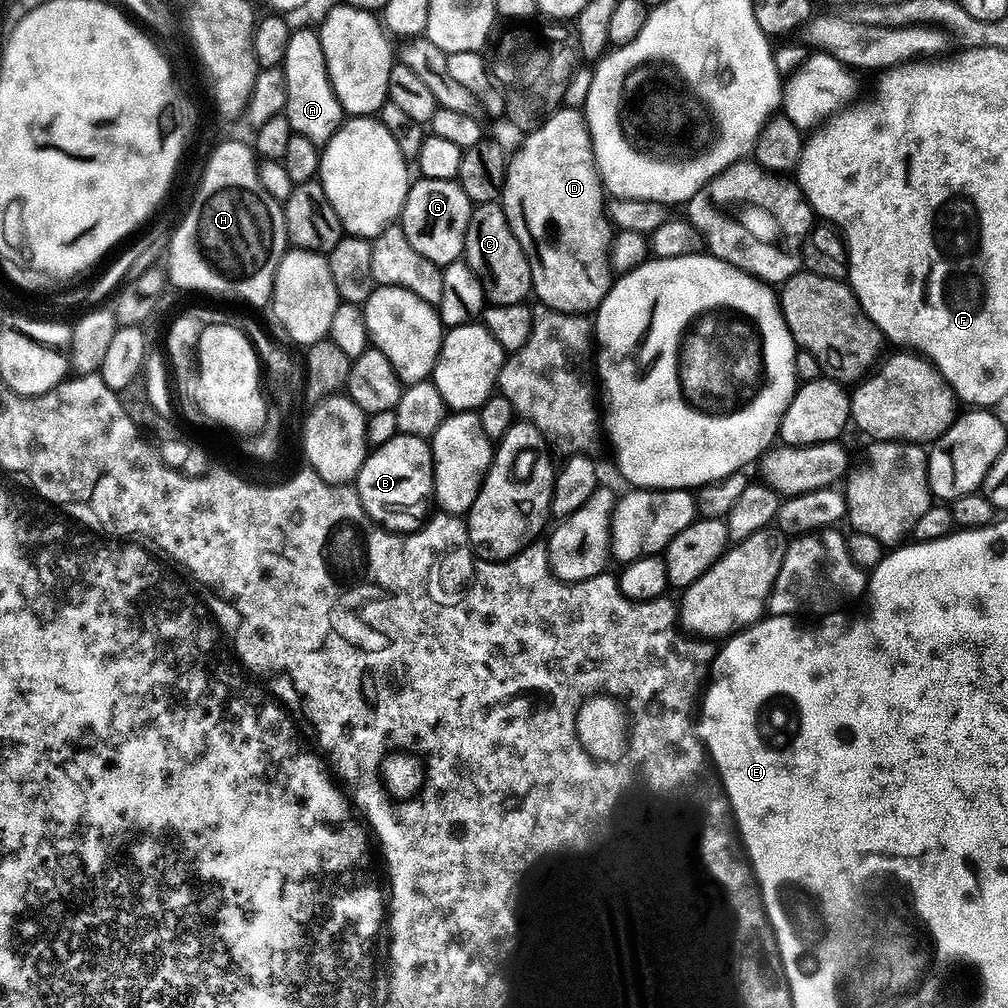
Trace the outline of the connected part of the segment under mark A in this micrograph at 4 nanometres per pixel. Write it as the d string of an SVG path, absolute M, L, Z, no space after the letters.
M296 28L290 34L290 42L286 46L286 58L282 65L286 84L286 100L282 115L290 122L293 133L310 138L318 146L327 144L328 139L340 129L346 113L332 89L332 83L326 70L326 58L322 54L322 42L319 31L312 28Z

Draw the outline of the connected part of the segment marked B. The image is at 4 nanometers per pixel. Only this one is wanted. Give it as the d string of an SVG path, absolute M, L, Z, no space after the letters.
M397 434L390 442L372 448L358 470L354 487L369 518L381 528L401 534L415 532L425 523L428 503L434 500L431 443L423 436Z

